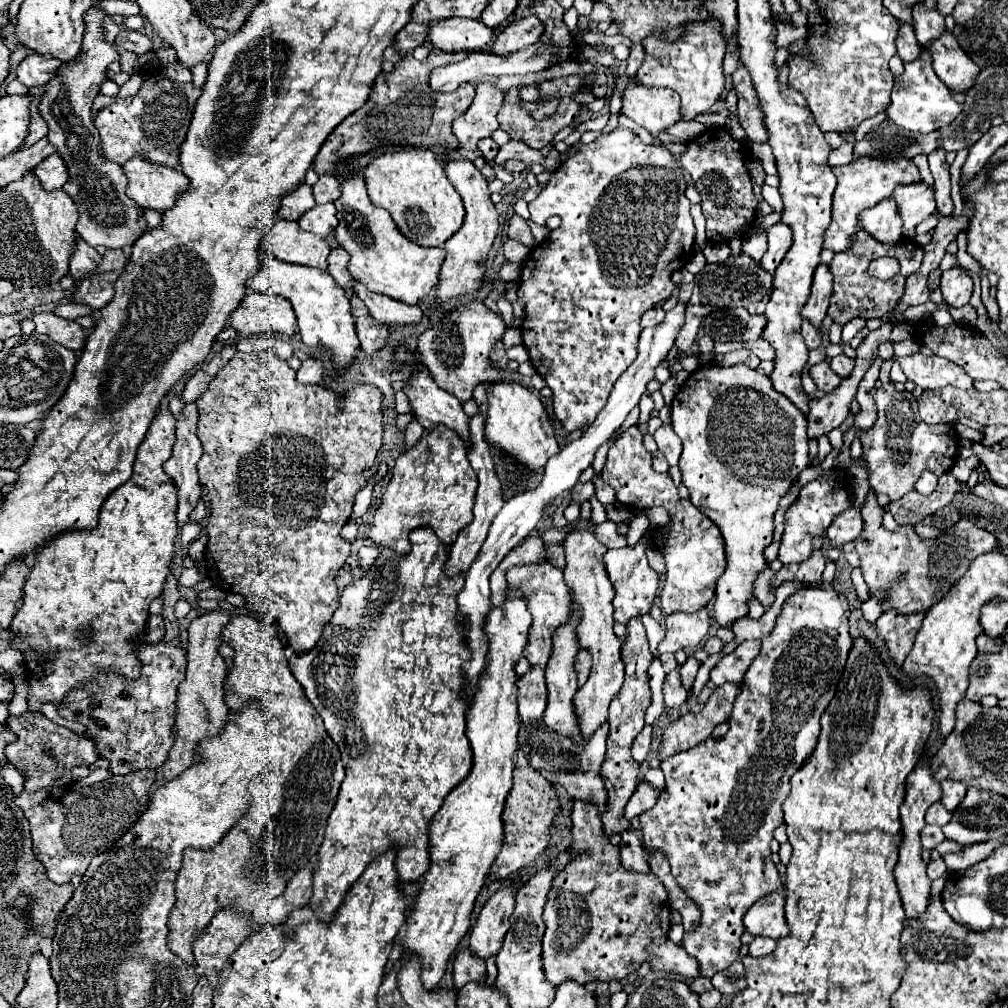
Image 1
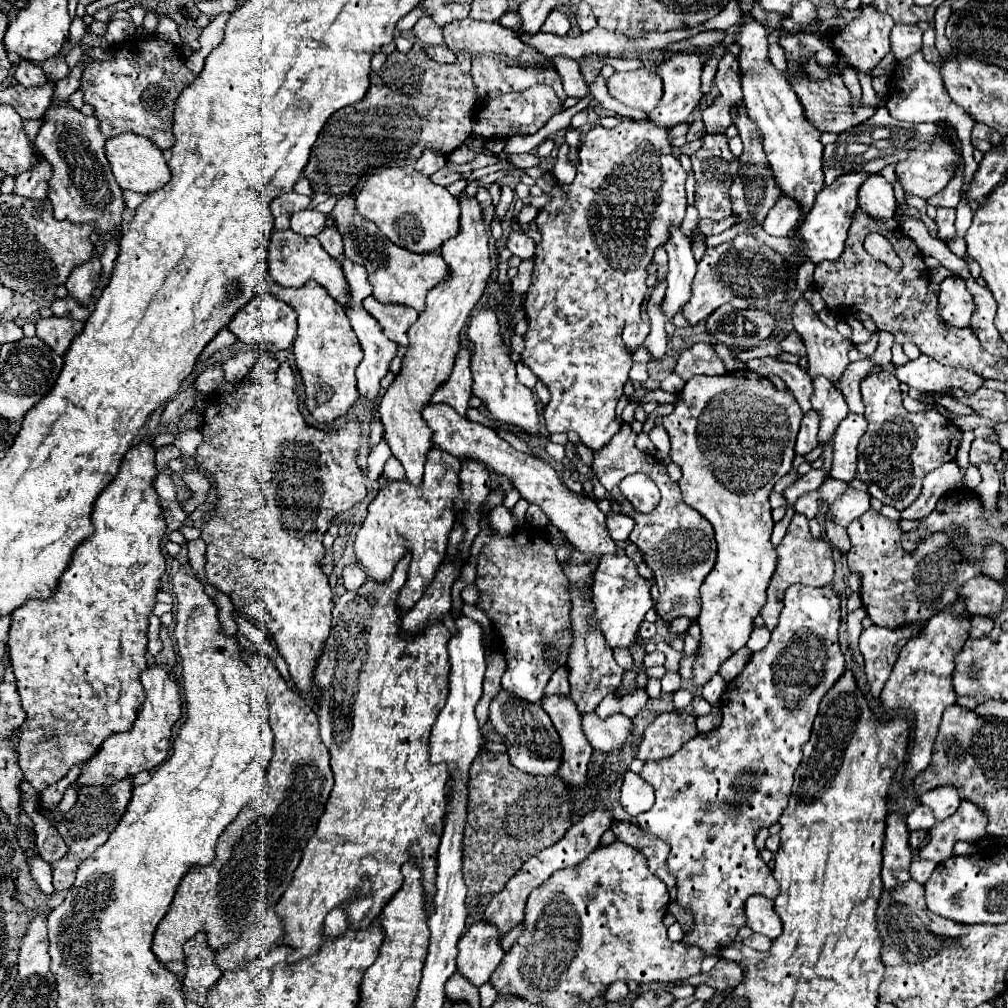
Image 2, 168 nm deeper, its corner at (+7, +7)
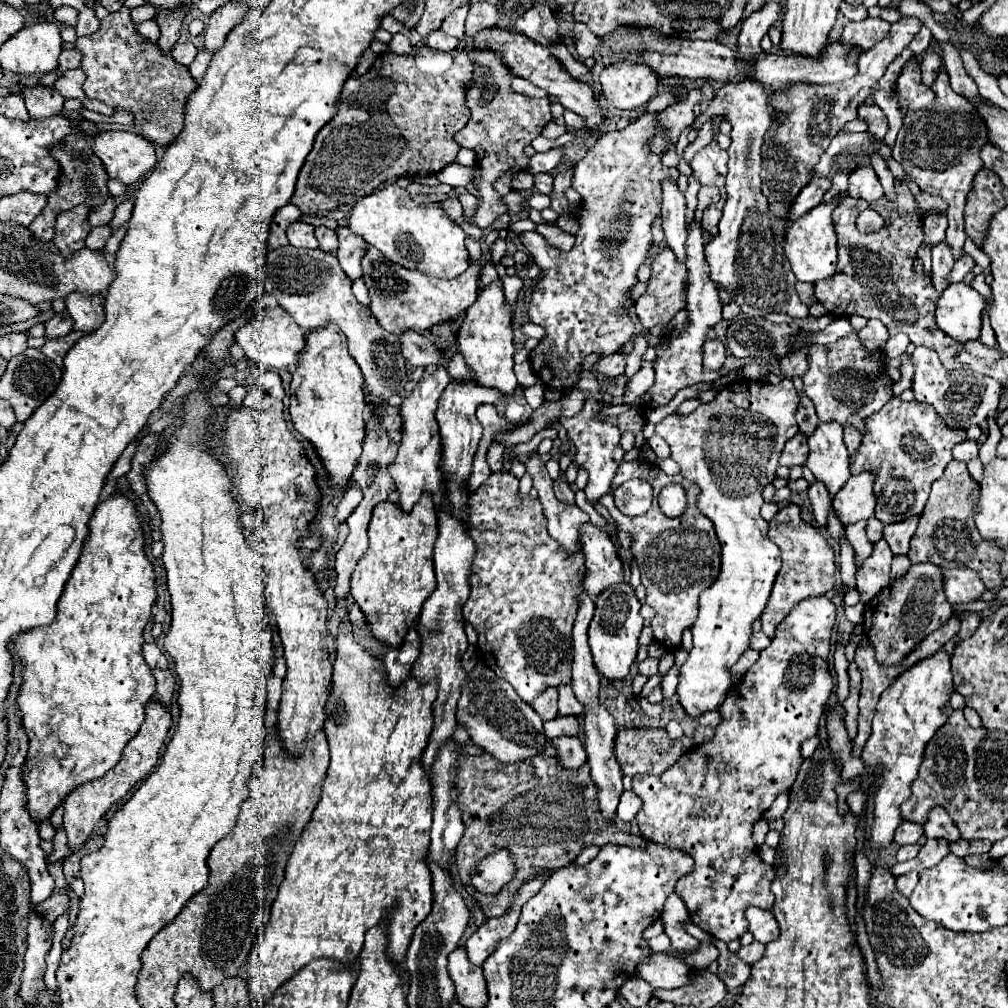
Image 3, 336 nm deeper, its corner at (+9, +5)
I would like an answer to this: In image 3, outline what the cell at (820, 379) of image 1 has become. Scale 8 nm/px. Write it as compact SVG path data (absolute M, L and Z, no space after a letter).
M821 423L813 437L809 437L807 467L825 483L831 499L851 477L849 453L845 449L843 429L839 423Z

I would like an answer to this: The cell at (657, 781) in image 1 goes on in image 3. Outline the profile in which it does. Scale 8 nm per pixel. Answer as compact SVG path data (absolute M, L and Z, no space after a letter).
M625 791L621 795L621 801L619 801L619 807L617 807L617 817L621 821L633 821L637 811L639 811L641 803L639 803L639 797L633 793L633 791Z

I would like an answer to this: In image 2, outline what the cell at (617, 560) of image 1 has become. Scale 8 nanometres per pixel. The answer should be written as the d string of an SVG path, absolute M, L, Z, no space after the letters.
M603 555L593 571L591 585L593 603L597 603L597 623L605 635L607 645L613 647L629 647L639 631L639 623L645 613L653 607L649 595L649 581L637 573L637 565L627 555Z

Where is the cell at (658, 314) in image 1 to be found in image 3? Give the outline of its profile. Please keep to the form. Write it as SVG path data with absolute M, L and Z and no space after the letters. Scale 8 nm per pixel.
M623 355L601 357L593 365L593 371L595 371L595 375L601 375L601 377L617 377L625 371L625 359L623 359Z

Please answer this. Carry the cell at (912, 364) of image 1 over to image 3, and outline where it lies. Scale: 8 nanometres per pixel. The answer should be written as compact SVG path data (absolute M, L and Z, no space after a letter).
M917 347L911 355L915 363L915 377L913 377L913 393L917 401L929 403L935 407L937 415L943 419L947 427L955 429L969 429L971 425L979 425L985 421L989 415L995 413L999 395L1001 395L1001 385L985 375L973 373L973 371L947 371L935 351L927 347Z

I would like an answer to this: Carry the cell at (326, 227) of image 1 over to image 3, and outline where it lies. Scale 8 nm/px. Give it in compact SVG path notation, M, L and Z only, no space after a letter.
M293 223L289 229L287 229L287 237L289 237L289 243L293 247L305 247L305 249L317 249L319 243L313 235L313 225L307 225L307 223Z

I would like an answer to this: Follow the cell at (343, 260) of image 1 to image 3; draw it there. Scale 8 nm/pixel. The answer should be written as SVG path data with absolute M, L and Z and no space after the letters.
M319 225L319 227L315 227L315 237L319 241L319 249L323 249L323 251L335 251L337 239L335 239L335 231L333 229Z

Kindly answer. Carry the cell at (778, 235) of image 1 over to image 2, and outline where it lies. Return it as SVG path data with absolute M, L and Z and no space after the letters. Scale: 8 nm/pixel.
M779 197L773 209L767 213L763 229L773 237L787 237L793 231L793 221L797 221L797 205L793 207L793 201Z

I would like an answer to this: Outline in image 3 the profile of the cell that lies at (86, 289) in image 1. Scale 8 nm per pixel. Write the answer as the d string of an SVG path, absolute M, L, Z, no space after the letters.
M63 311L61 315L55 315L55 317L51 317L51 319L45 323L45 339L63 337L63 335L67 335L71 329L73 329L73 319L69 317L67 311Z

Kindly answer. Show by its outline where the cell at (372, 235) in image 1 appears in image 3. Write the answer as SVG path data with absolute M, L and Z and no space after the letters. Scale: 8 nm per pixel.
M467 236L465 246L471 257L469 269L455 279L446 280L431 279L429 275L423 275L419 271L407 271L405 267L399 267L399 265L391 263L389 259L383 259L383 255L379 255L379 251L375 251L375 247L369 245L369 249L361 261L361 267L363 267L363 281L369 289L369 299L371 299L369 309L375 315L377 323L393 335L401 335L405 331L415 331L415 333L427 337L429 341L437 341L431 335L431 327L441 325L445 321L463 319L465 311L477 299L477 277L481 271L479 243Z

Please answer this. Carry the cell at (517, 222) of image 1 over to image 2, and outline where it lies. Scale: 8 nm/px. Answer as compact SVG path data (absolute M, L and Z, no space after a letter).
M511 231L507 239L507 249L521 259L531 259L535 253L535 241L523 231Z

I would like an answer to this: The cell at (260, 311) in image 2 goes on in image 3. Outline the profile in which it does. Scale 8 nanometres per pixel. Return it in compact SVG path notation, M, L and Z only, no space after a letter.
M281 307L263 309L247 325L243 325L243 329L239 329L235 335L237 335L235 341L243 347L243 351L247 353L251 361L255 361L261 367L273 369L273 371L293 369L297 365L299 353L303 353L305 349L305 333L299 331L297 323Z

